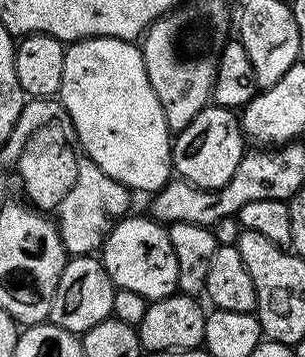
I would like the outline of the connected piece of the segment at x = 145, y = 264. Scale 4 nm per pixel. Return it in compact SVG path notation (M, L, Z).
M126 216L114 222L113 231L105 238L99 257L114 287L139 292L147 300L170 298L178 293L179 264L175 264L175 248L171 248L168 229L152 217Z

